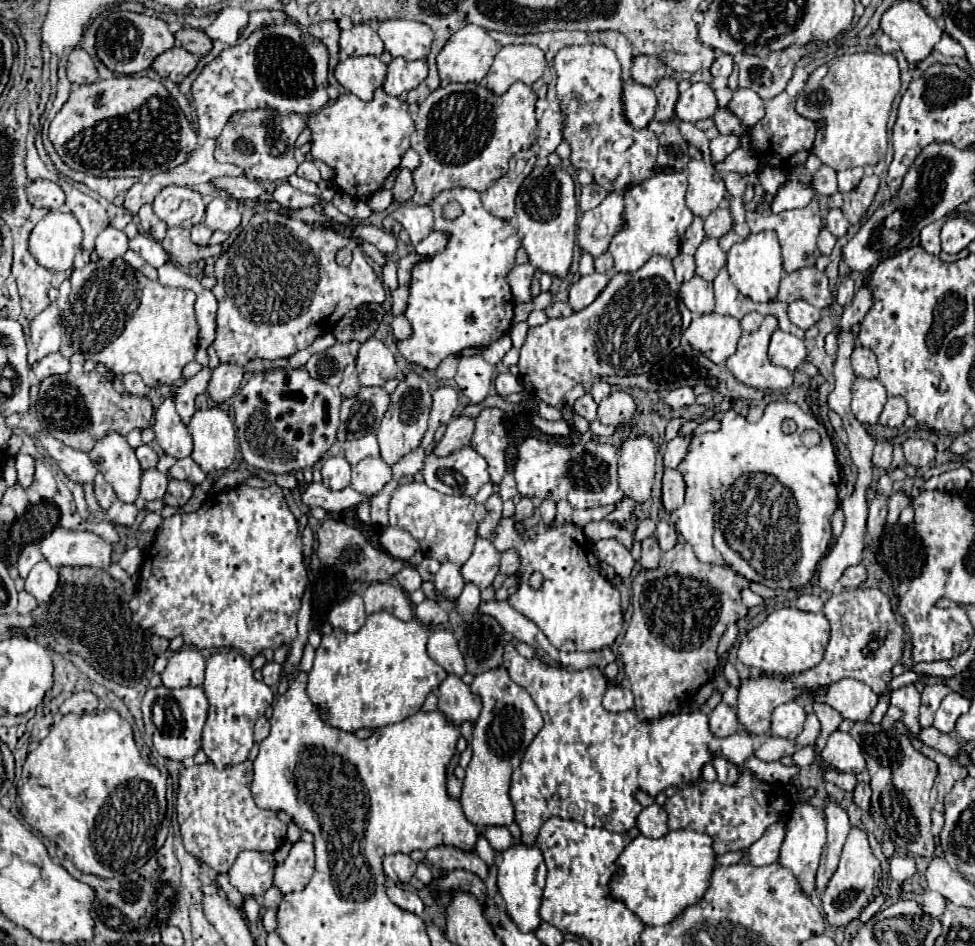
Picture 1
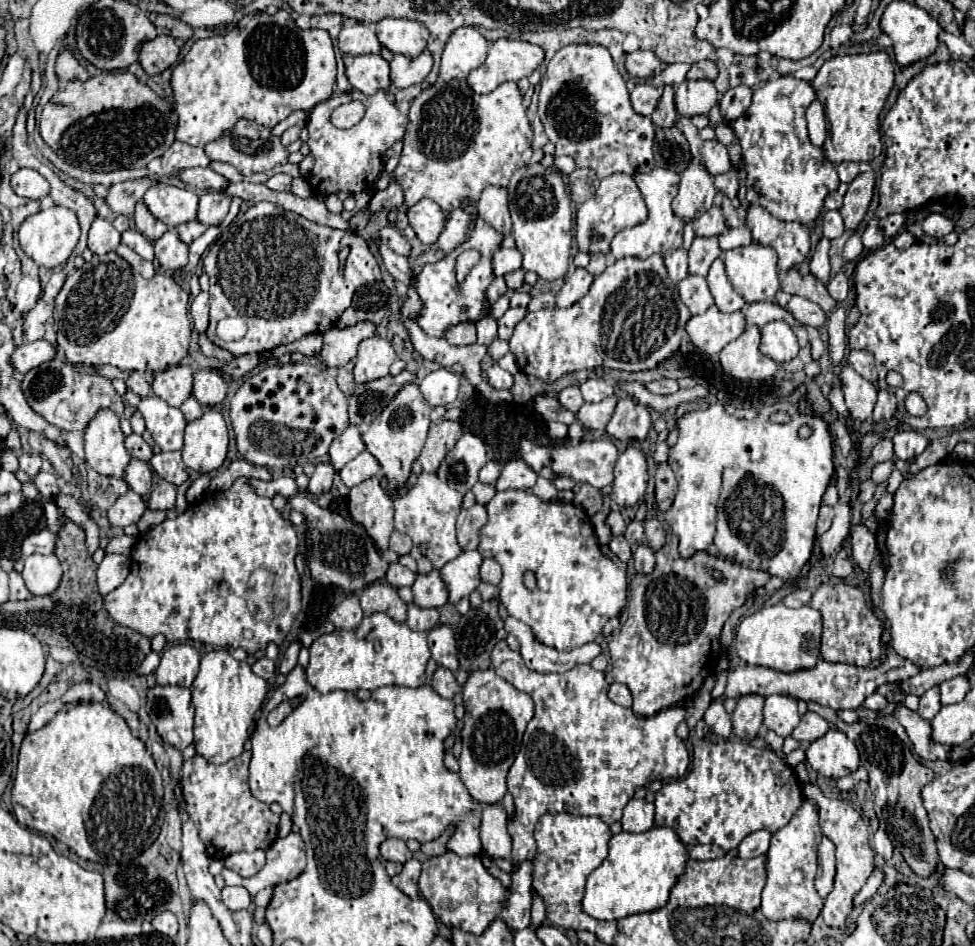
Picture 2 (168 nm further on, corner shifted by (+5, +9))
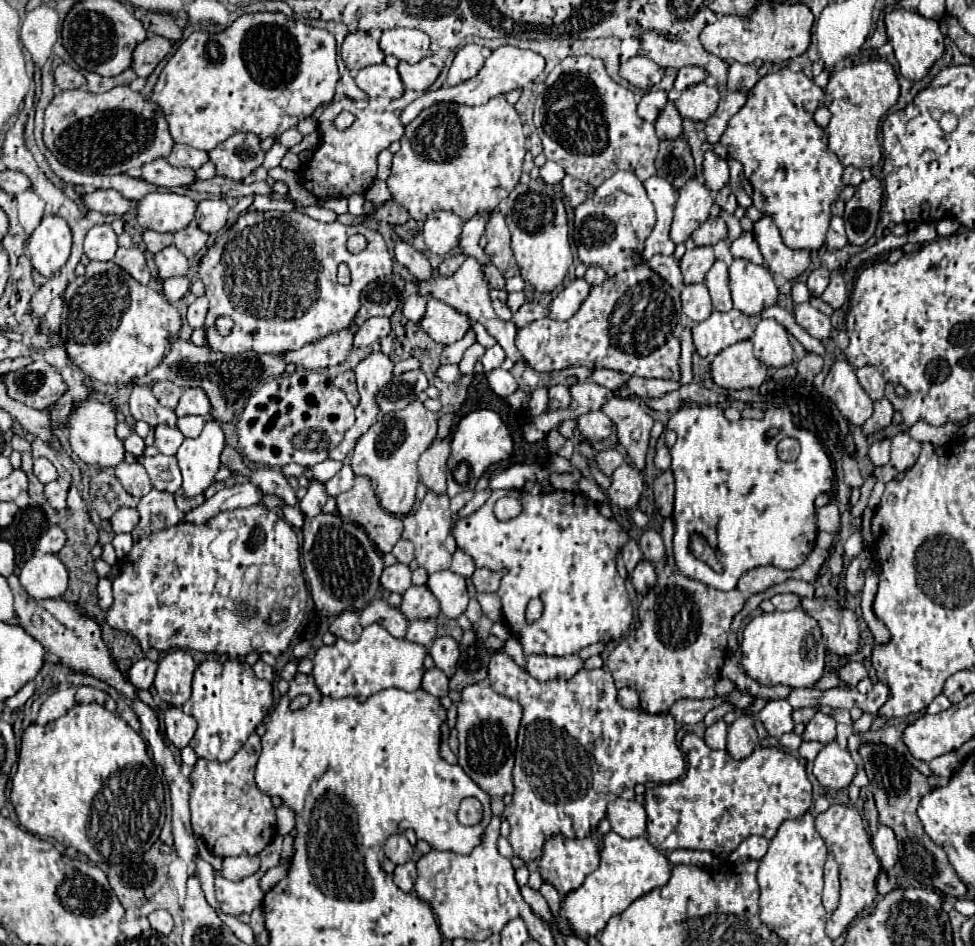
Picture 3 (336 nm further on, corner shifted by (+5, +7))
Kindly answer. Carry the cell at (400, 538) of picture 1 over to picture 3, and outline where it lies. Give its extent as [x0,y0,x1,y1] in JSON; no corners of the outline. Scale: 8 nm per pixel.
[391,539,413,565]

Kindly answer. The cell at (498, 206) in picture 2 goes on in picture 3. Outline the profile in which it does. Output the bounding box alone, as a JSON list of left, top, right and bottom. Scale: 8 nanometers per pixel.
[485,213,513,271]

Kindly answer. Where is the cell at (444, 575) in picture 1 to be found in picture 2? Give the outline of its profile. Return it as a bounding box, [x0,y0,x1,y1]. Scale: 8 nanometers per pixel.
[413,569,449,607]

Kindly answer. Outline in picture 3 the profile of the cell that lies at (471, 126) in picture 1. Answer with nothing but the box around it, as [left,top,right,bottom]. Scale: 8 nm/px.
[387,95,527,221]

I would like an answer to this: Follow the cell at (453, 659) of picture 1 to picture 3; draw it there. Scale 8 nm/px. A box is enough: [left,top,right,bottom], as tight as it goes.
[429,637,459,677]

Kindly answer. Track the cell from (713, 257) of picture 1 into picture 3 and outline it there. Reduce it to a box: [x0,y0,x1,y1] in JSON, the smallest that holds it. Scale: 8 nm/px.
[679,247,715,285]

